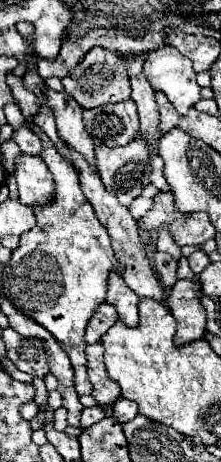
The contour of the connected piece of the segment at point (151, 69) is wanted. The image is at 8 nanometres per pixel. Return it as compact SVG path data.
M168 45L166 49L148 53L142 73L146 75L152 89L162 91L182 115L186 115L202 99L202 87L196 83L192 61L178 53L176 47Z

